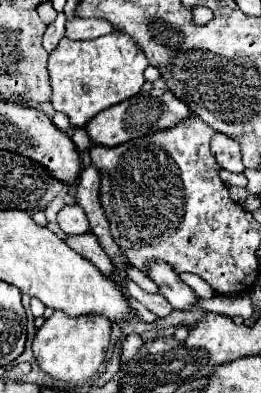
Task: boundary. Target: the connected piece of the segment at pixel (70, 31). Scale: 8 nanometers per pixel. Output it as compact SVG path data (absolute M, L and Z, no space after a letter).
M72 19L66 23L66 35L74 41L88 41L88 39L98 39L102 35L114 33L116 27L112 27L108 21L104 19Z

